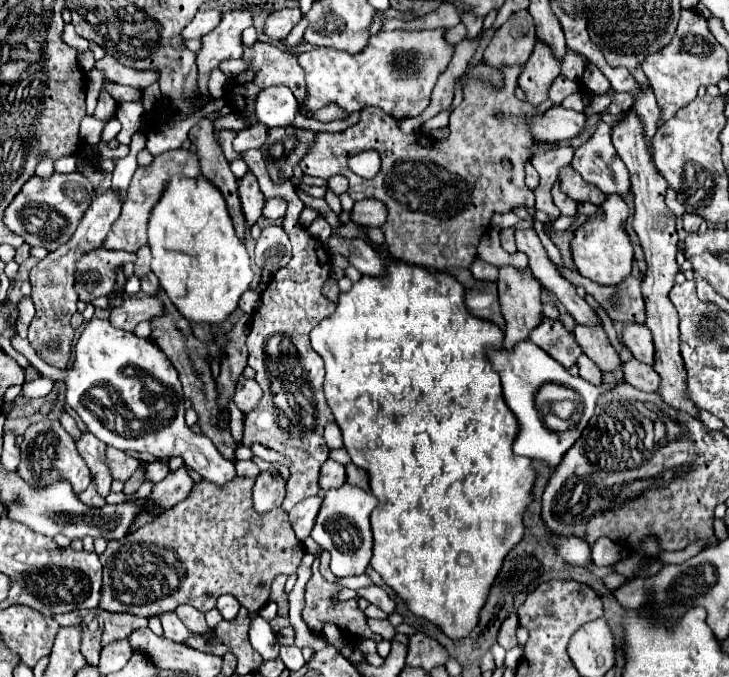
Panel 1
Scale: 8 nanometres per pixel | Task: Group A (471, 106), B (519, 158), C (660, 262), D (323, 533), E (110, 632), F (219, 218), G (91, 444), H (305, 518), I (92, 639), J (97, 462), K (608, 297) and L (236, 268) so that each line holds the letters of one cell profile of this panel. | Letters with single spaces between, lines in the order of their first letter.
A B
C
D
E
F L
G J
H
I
K

